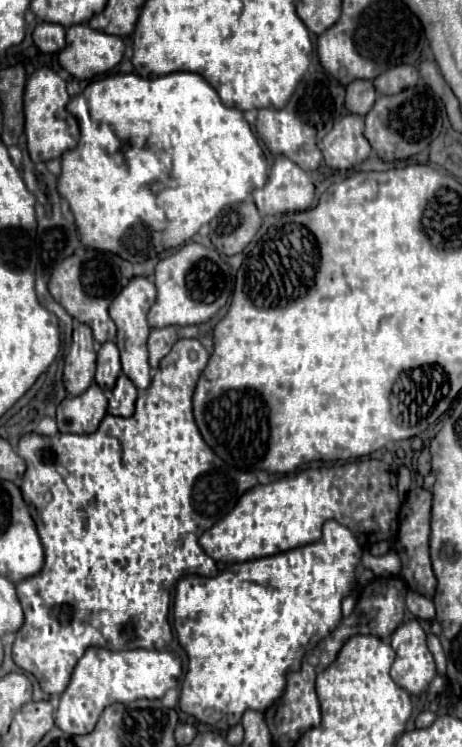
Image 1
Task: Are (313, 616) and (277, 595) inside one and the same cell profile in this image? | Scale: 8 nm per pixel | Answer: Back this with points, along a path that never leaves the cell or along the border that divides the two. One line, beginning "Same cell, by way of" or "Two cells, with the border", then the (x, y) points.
Same cell, by way of (309, 616), (290, 606), (290, 595)

